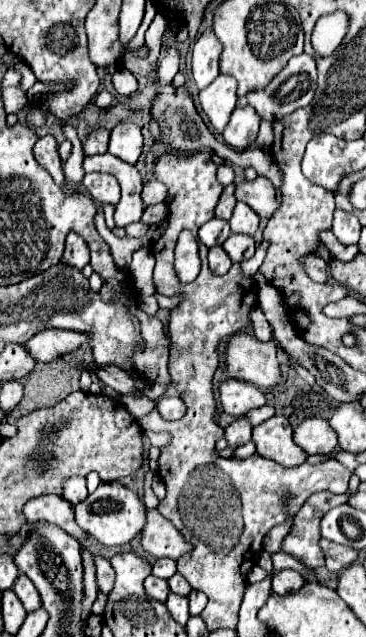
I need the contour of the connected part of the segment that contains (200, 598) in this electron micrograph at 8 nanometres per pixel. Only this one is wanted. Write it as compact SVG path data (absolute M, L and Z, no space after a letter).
M193 590L193 592L189 594L189 608L191 608L191 614L193 614L193 616L195 616L195 614L201 614L201 610L205 608L205 604L207 604L207 596L205 596L203 592Z

